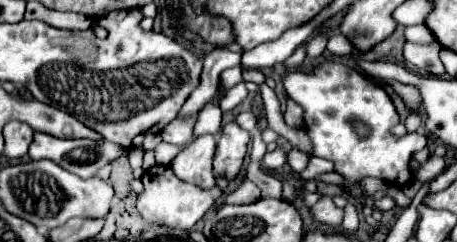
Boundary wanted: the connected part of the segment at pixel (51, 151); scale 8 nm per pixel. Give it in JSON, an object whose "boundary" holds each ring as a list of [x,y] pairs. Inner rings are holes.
{"boundary":[[[35,133],[29,145],[31,159],[51,159],[79,177],[95,177],[97,169],[121,157],[125,151],[115,143],[91,139],[57,139],[47,133]]]}

